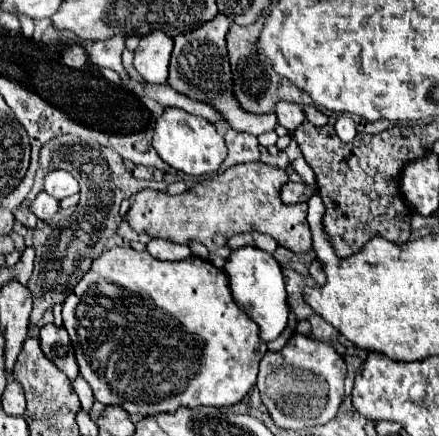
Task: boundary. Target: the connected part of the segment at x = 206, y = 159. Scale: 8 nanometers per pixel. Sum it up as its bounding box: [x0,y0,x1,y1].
[153,109,227,177]

